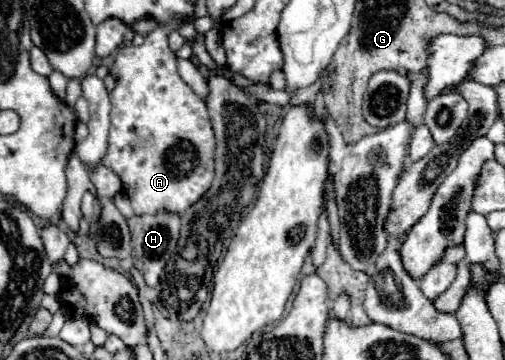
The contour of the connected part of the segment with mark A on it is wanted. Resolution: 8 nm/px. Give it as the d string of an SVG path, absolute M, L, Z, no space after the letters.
M179 16L159 24L141 46L123 46L111 66L117 86L111 92L111 128L103 166L121 178L135 214L151 214L159 208L183 214L209 190L215 174L215 138L207 106L177 74L177 56L167 44L167 36L179 26Z

